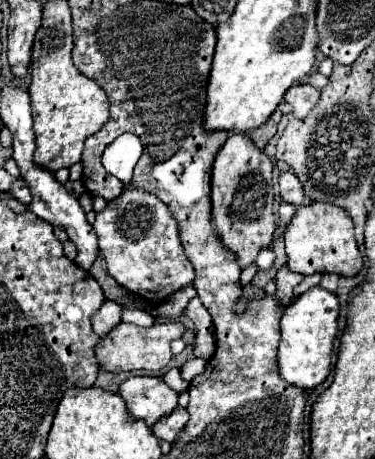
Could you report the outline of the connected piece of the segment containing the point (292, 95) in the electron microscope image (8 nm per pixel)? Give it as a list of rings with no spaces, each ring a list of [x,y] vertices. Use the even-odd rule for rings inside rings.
[[[295,85],[285,93],[285,103],[299,119],[303,119],[317,105],[317,101],[319,101],[319,89],[311,85]]]

